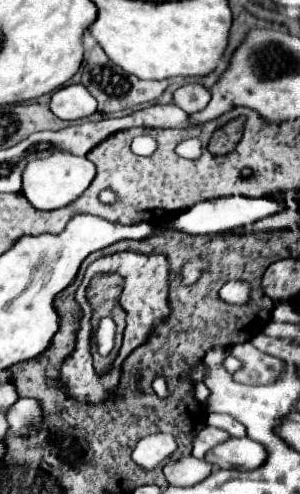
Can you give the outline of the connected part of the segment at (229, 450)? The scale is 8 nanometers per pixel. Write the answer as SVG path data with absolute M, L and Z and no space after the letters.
M228 438L224 444L218 444L204 456L208 464L220 470L254 470L266 460L266 450L260 442L244 438Z

